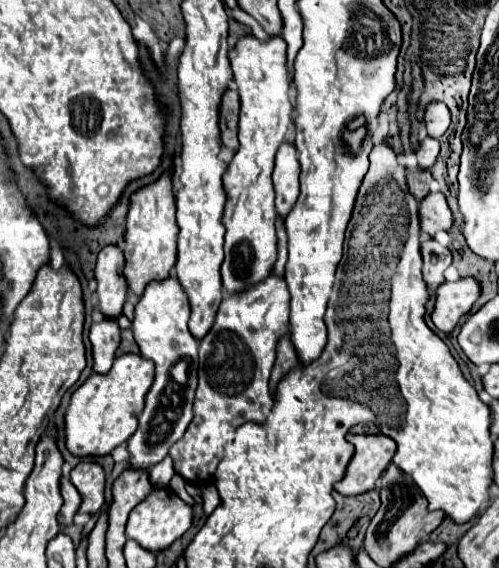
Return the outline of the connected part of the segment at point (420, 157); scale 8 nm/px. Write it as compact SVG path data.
M427 137L427 139L419 145L419 149L417 149L417 163L419 163L419 167L421 167L421 169L433 167L435 161L437 161L437 157L439 157L439 141Z

